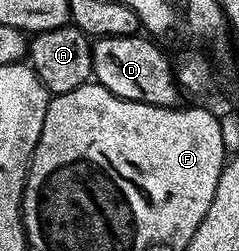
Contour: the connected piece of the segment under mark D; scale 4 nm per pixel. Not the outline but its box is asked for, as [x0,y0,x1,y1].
[92,33,182,107]

